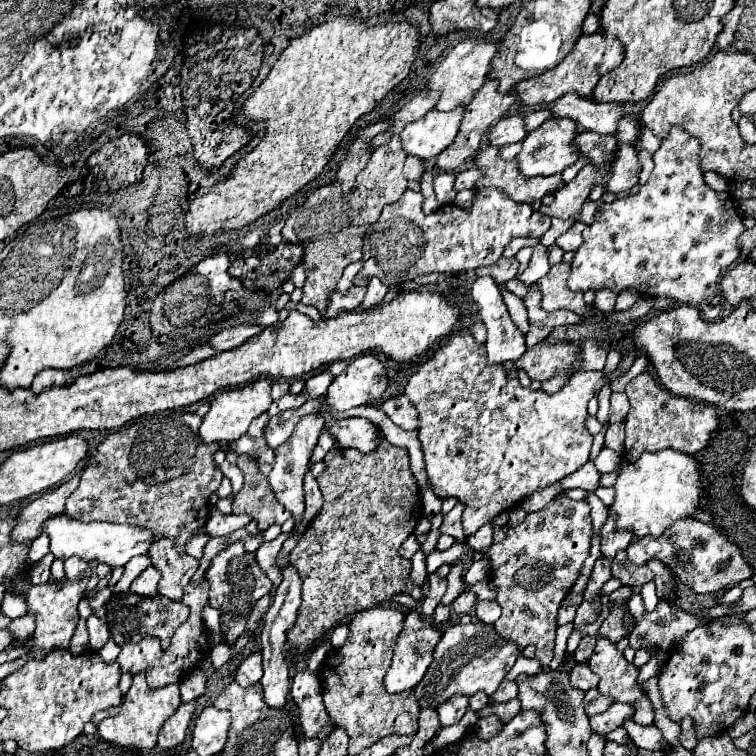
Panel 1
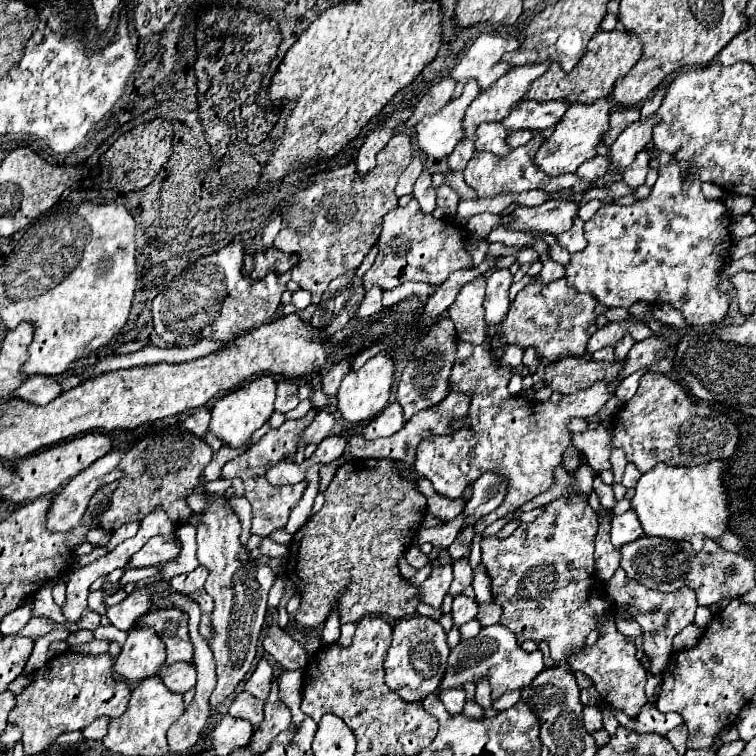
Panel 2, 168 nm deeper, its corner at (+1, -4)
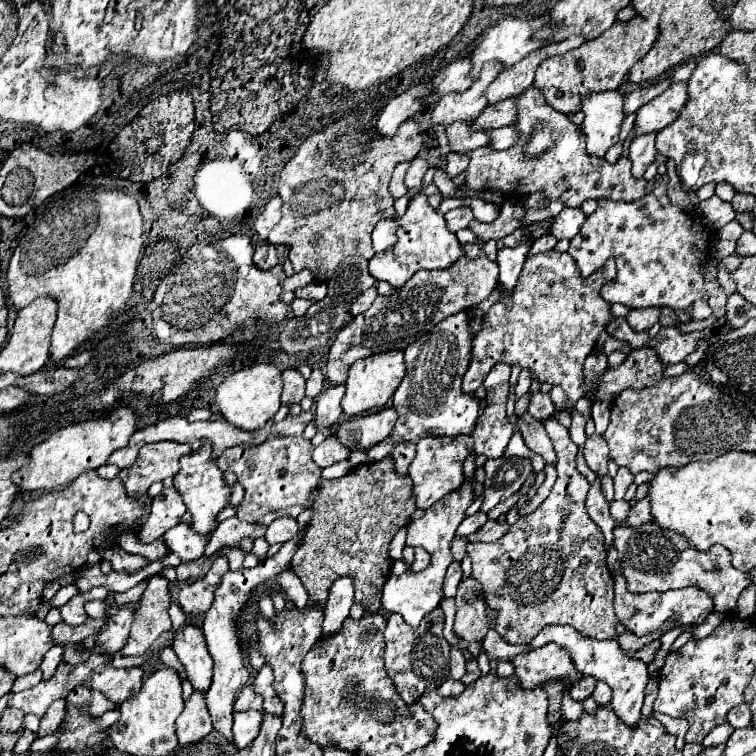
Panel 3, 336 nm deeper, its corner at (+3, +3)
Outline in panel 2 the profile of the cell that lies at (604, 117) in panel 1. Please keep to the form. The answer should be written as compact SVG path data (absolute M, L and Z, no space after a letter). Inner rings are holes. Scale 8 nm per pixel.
M520 101L508 117L502 119L502 125L508 131L516 129L530 129L530 131L542 131L548 127L554 127L562 115L566 113L566 103L564 101L548 101L548 103L538 103L538 101Z

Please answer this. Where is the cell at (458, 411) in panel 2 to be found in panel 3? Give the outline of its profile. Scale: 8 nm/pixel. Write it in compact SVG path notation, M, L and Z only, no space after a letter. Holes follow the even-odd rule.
M552 250L552 252L542 252L542 254L530 256L522 268L522 274L520 274L514 290L506 298L498 300L484 316L484 324L474 338L472 362L468 366L468 372L462 378L462 390L468 394L476 392L476 388L488 376L490 368L498 362L504 362L510 366L520 364L520 368L530 370L534 376L538 374L540 384L548 382L552 386L560 386L566 392L567 402L556 412L566 411L572 416L576 400L584 396L584 372L582 372L584 360L588 354L594 352L598 336L606 330L606 326L614 318L610 312L610 304L606 300L602 300L602 296L600 296L600 286L610 284L614 280L616 280L614 260L608 260L598 272L584 278L584 276L580 276L578 266L574 264L574 260L568 254L560 254L560 252Z

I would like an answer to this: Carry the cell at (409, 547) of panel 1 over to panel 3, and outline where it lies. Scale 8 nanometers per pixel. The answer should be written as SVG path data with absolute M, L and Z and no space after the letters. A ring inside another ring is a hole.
M416 548L414 552L416 552L416 560L412 564L412 572L420 572L430 564L430 554L424 548Z

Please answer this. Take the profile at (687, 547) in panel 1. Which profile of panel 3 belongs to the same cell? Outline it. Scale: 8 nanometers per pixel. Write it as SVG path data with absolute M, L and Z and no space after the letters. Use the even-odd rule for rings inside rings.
M646 522L638 528L618 524L614 528L614 544L622 566L622 576L626 578L626 588L634 594L696 586L714 600L716 612L732 612L740 592L750 584L750 576L732 566L732 556L724 546L712 546L708 552L698 552L696 548L688 546L684 536L678 536L676 532L670 532L654 522Z

